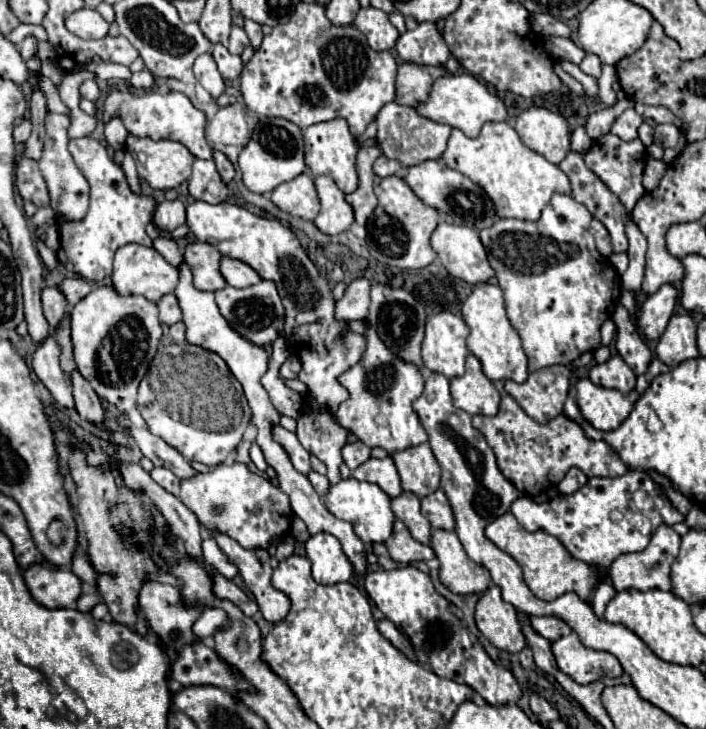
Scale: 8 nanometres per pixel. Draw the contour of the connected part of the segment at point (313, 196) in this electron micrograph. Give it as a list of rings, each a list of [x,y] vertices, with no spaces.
[[[304,172],[300,176],[296,176],[294,180],[280,184],[272,192],[272,202],[288,214],[300,216],[304,220],[314,220],[320,210],[314,176],[310,172]]]

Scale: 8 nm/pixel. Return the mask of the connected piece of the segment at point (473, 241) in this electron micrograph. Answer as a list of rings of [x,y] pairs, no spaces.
[[[440,222],[432,234],[432,248],[454,278],[480,284],[494,276],[476,230]]]

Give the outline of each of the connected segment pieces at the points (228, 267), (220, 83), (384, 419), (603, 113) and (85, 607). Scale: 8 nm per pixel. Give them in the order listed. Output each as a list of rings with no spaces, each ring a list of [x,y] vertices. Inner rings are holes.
[[[222,258],[220,270],[222,270],[222,276],[226,278],[226,282],[234,288],[246,288],[246,286],[258,284],[262,280],[254,268],[250,268],[248,264],[244,264],[240,260],[234,260],[234,258]]]
[[[202,54],[194,62],[194,76],[196,76],[198,84],[204,86],[212,94],[212,98],[218,98],[226,88],[224,80],[222,80],[222,76],[220,76],[220,72],[216,68],[216,62],[214,62],[212,54]]]
[[[370,320],[364,322],[366,322],[364,330],[366,352],[362,354],[358,364],[350,366],[344,374],[338,376],[338,382],[350,392],[350,398],[338,406],[334,418],[342,428],[352,432],[366,446],[370,448],[380,446],[390,454],[394,454],[398,450],[428,440],[418,420],[418,414],[412,408],[414,398],[418,398],[424,390],[424,376],[416,364],[404,362],[380,340]]]
[[[622,100],[622,102],[616,102],[612,108],[604,108],[604,110],[600,110],[600,112],[590,114],[590,118],[588,118],[588,122],[586,122],[586,132],[588,132],[588,136],[590,136],[592,140],[598,140],[600,136],[608,134],[614,118],[616,118],[622,110],[632,108],[632,106],[634,106],[634,102]]]
[[[82,594],[82,596],[78,598],[78,602],[76,602],[76,608],[78,608],[80,612],[90,612],[92,606],[96,606],[98,602],[100,602],[98,594]]]

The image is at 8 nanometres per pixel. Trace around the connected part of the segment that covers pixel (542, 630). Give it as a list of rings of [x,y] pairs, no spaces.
[[[534,616],[534,618],[530,618],[530,626],[534,628],[534,632],[538,632],[542,638],[546,638],[550,642],[556,642],[558,638],[568,636],[572,632],[564,620],[554,618],[554,616],[540,616],[540,618]]]

